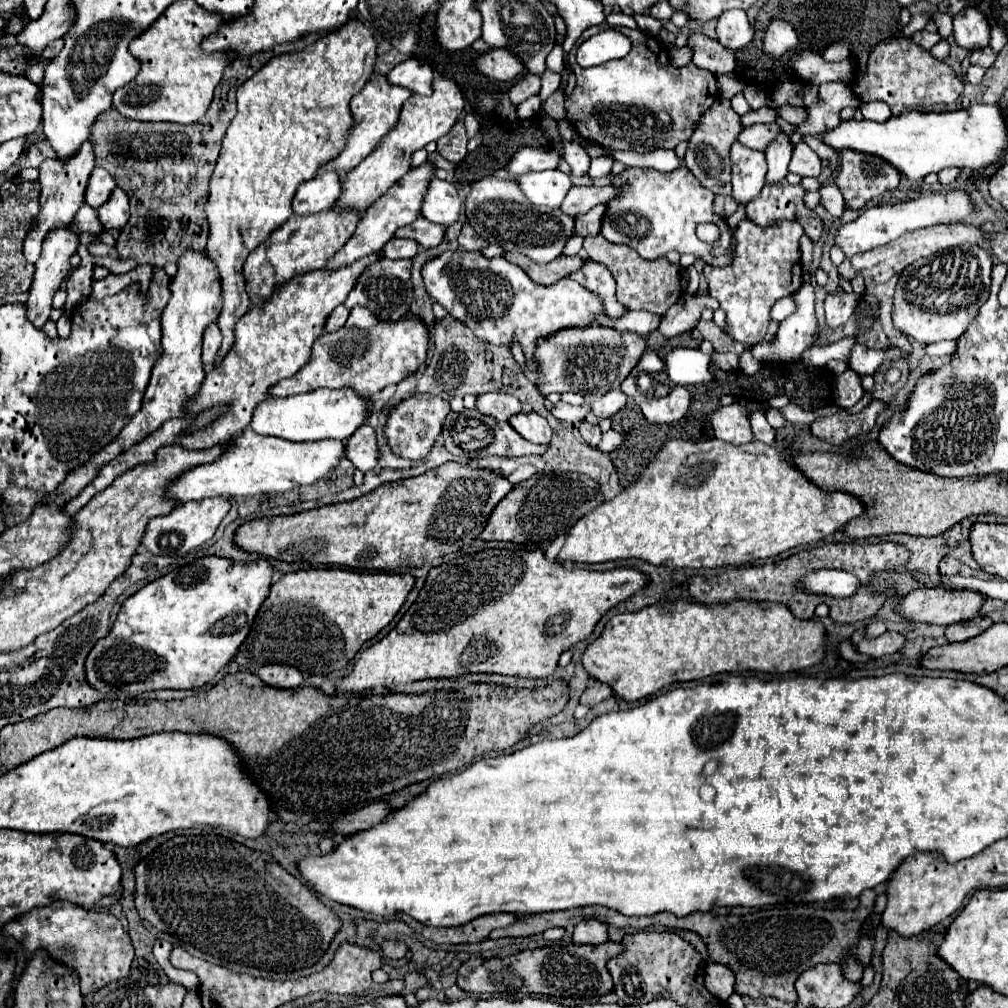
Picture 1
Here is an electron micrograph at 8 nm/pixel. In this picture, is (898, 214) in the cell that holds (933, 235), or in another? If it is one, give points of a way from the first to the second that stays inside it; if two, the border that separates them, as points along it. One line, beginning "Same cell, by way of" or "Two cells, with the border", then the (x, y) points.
Two cells, with the border (877, 248), (892, 242), (892, 240), (896, 240), (896, 238), (912, 230), (919, 230), (920, 228), (927, 228), (928, 226), (938, 224), (963, 223)

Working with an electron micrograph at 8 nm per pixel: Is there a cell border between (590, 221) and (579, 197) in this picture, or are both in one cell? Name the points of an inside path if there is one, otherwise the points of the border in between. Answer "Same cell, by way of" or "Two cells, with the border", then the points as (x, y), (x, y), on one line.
Two cells, with the border (575, 217), (579, 216), (580, 214), (585, 214), (586, 212), (589, 212), (592, 208), (595, 208), (600, 204), (607, 205)

